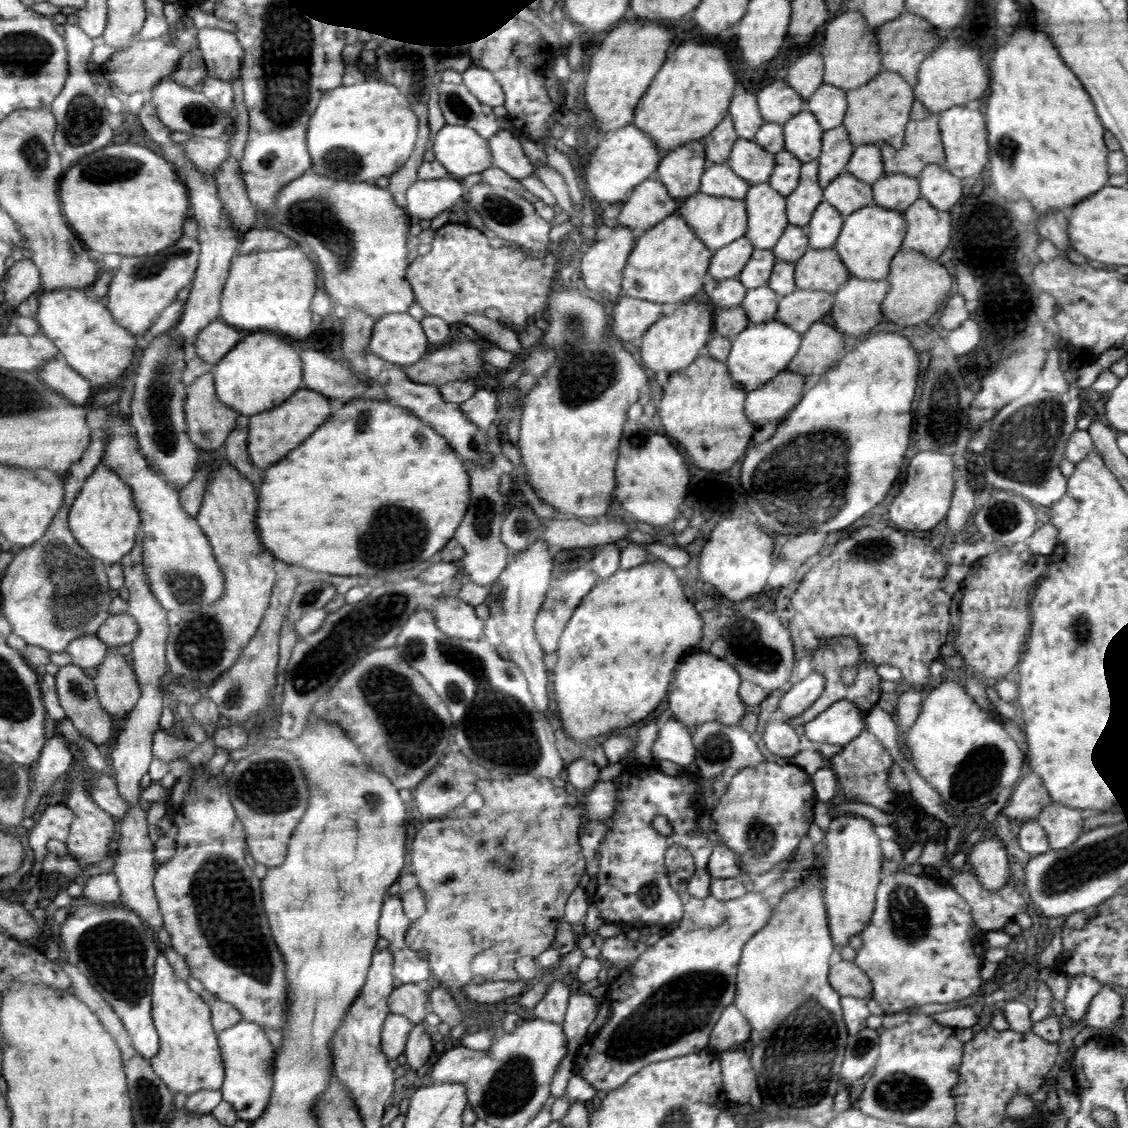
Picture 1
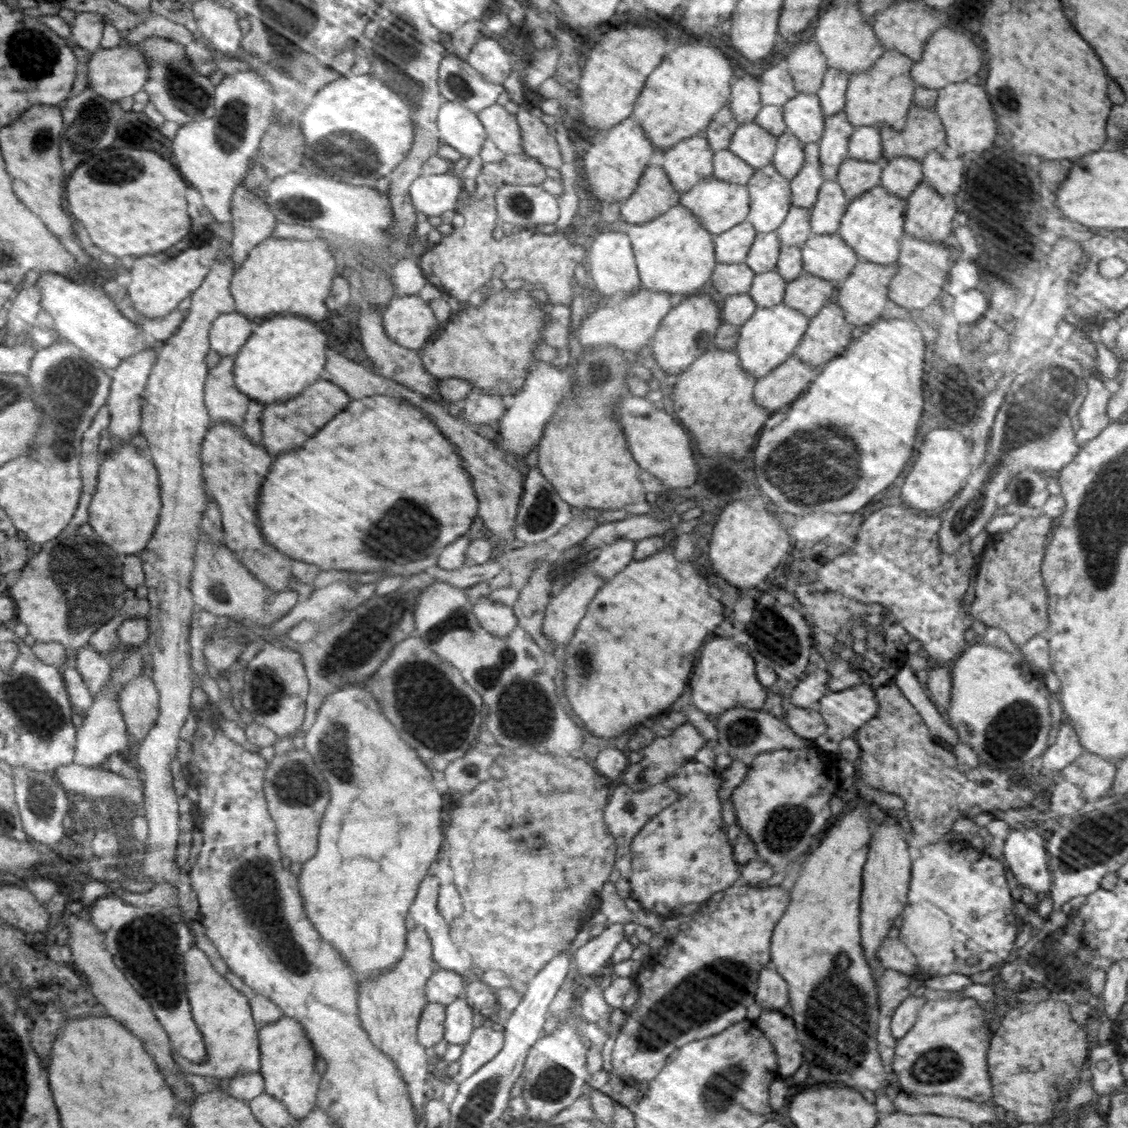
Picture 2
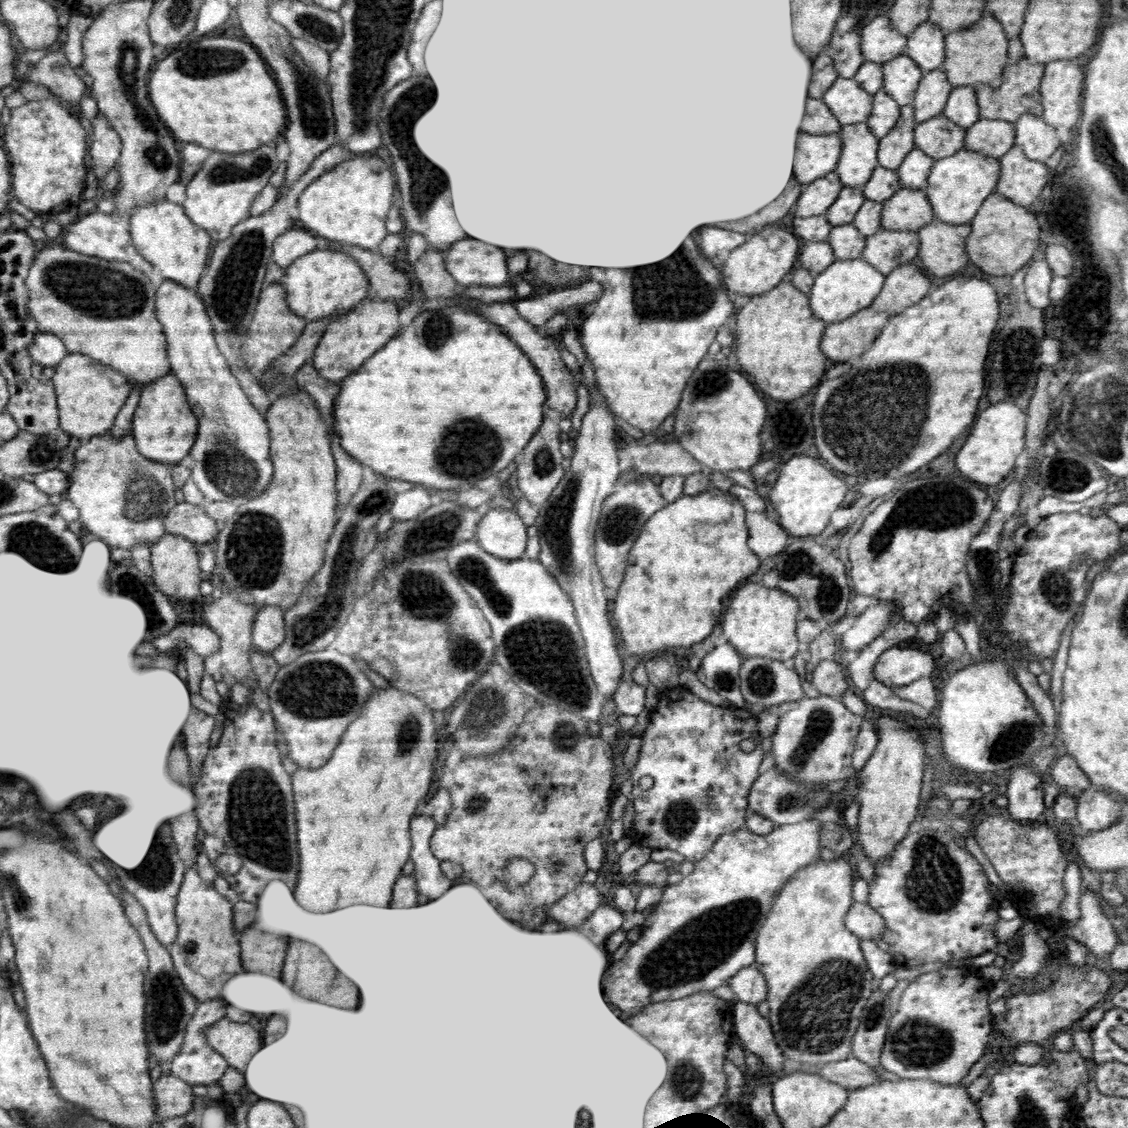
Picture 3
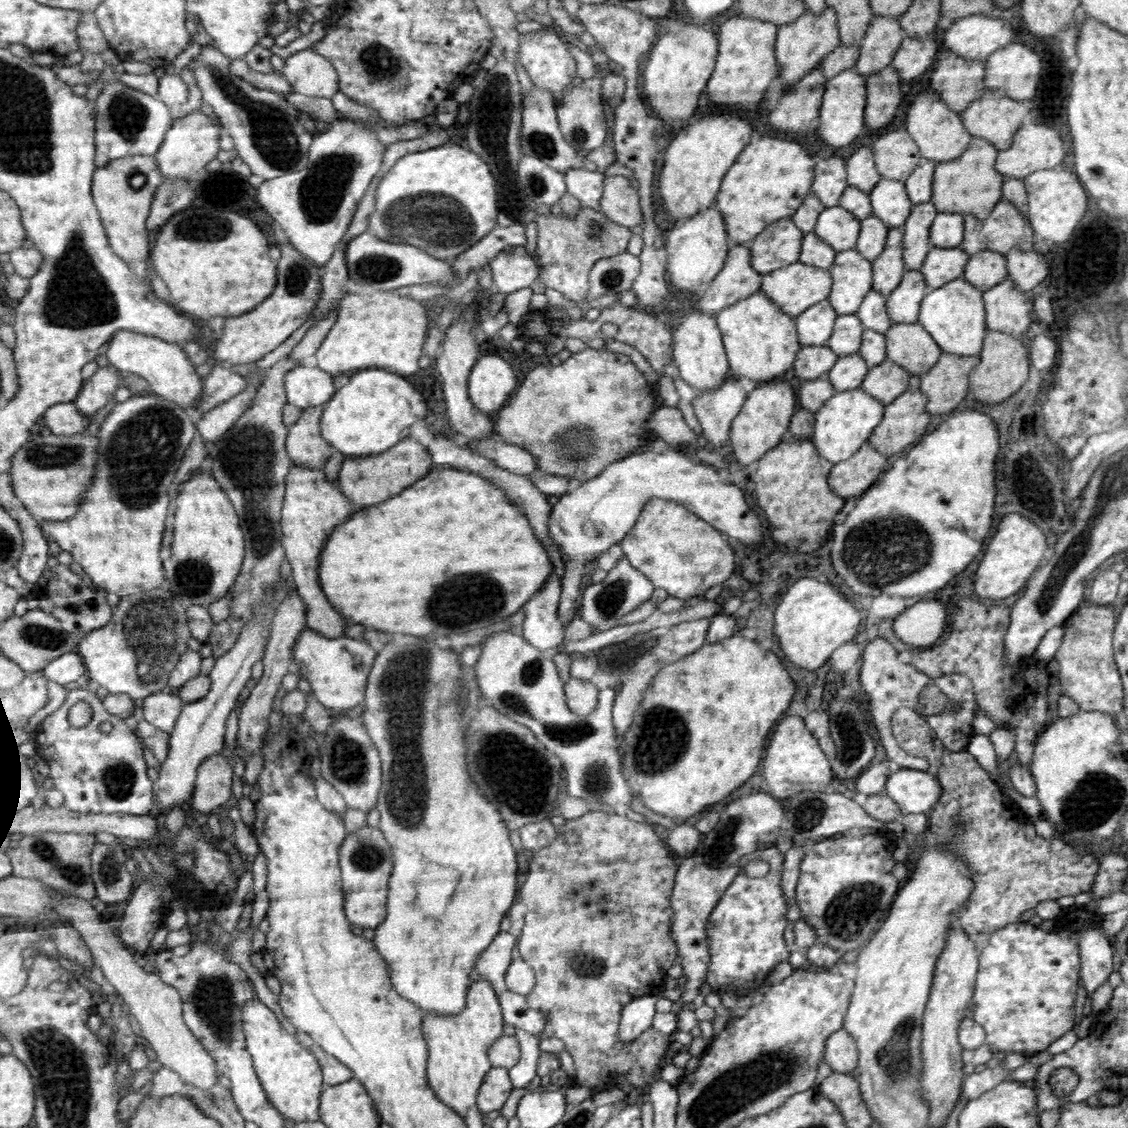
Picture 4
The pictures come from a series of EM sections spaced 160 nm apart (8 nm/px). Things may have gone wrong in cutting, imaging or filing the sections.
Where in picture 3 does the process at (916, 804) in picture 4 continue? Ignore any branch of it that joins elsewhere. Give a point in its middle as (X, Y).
(902, 665)

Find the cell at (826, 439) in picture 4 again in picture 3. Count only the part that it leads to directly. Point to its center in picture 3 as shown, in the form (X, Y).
(848, 287)

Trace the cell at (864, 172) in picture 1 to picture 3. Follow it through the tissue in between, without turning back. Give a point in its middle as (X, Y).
(962, 108)

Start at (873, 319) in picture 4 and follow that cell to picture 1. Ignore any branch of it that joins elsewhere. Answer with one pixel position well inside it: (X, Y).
(792, 246)

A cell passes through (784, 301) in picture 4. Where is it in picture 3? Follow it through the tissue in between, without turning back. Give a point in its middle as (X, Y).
(811, 157)

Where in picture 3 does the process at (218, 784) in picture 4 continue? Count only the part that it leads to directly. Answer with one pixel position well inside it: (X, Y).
(176, 568)

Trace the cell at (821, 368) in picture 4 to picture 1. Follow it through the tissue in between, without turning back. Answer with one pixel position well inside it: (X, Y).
(729, 293)

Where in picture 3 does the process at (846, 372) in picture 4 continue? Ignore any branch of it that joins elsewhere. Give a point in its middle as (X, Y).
(848, 243)

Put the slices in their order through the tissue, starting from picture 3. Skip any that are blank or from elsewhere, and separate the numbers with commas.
3, 1, 2, 4

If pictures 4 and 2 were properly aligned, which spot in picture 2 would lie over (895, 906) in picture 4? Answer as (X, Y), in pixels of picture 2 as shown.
(827, 829)

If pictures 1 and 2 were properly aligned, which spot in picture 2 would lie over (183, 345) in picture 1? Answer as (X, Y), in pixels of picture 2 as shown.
(195, 341)

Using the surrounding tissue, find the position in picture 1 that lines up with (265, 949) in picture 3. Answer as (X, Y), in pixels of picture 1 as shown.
(241, 1046)

